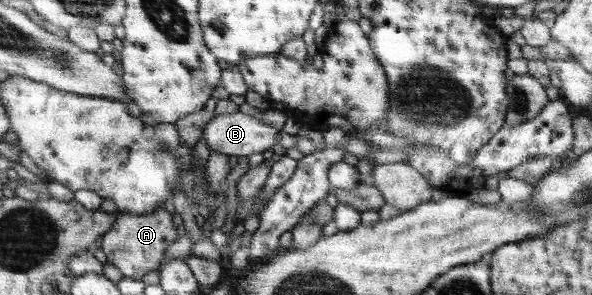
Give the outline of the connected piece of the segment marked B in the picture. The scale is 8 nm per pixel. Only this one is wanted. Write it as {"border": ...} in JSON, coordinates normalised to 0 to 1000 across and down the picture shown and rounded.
{"border":[[[402,376],[363,390],[343,431],[341,468],[355,508],[404,536],[458,508],[473,447],[444,407]]]}

